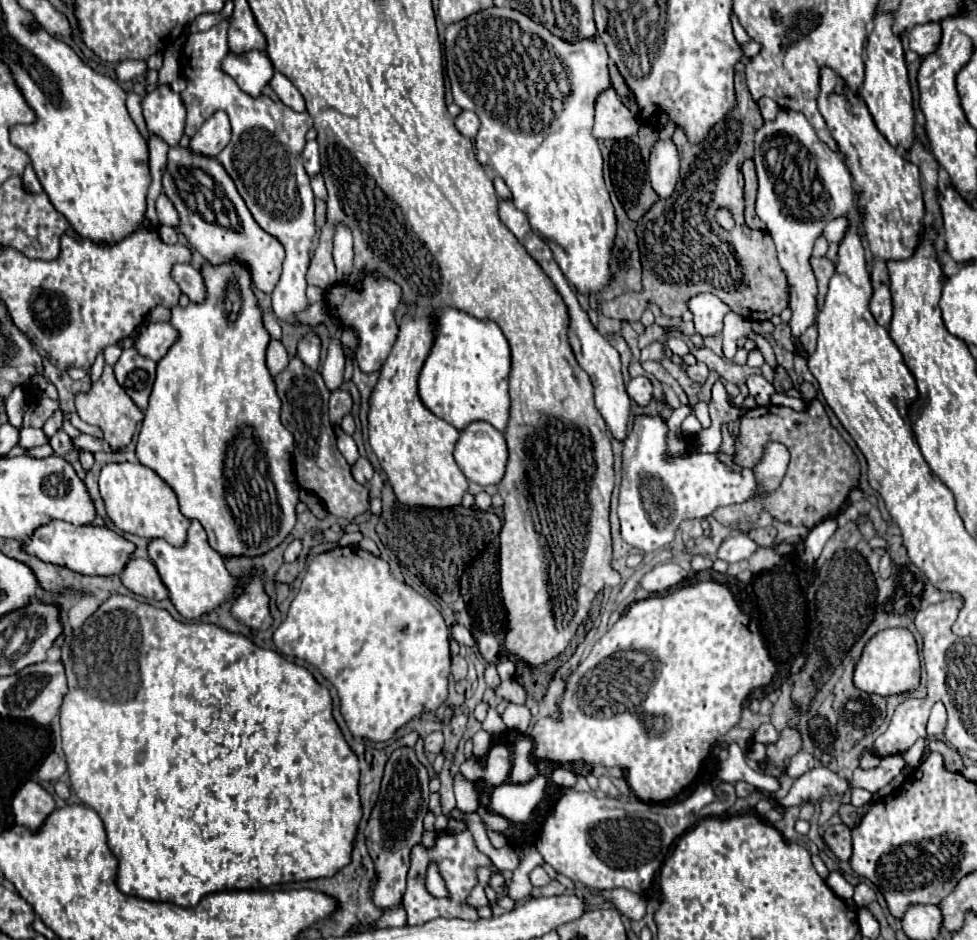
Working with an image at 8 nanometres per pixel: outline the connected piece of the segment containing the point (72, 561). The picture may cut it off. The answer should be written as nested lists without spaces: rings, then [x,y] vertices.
[[[52,520],[46,526],[40,526],[32,540],[24,544],[24,550],[44,562],[56,564],[56,566],[64,566],[70,568],[74,572],[86,574],[86,576],[112,576],[112,574],[120,574],[126,566],[126,562],[130,560],[130,554],[134,552],[134,544],[130,540],[126,540],[122,534],[116,534],[110,528],[104,526],[74,526],[70,522],[62,522],[62,520]]]

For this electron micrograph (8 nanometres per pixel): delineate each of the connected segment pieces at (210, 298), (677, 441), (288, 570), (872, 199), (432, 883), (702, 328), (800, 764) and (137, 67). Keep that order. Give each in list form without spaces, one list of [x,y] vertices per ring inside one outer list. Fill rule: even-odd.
[[[226,262],[226,264],[206,264],[200,268],[200,274],[204,278],[206,284],[206,298],[204,302],[190,302],[186,308],[182,306],[174,306],[170,308],[170,324],[178,330],[178,340],[170,346],[168,354],[158,362],[156,366],[156,382],[150,394],[150,404],[144,412],[144,420],[142,420],[142,430],[138,434],[138,444],[136,444],[136,456],[138,460],[148,466],[150,470],[154,470],[176,494],[178,504],[180,504],[180,512],[186,518],[196,518],[200,520],[200,524],[204,526],[210,546],[220,552],[222,556],[260,556],[268,550],[272,550],[274,546],[278,546],[294,528],[296,524],[296,504],[298,504],[298,488],[294,482],[294,470],[292,470],[292,450],[294,450],[294,440],[290,436],[290,432],[282,426],[280,422],[280,408],[282,402],[278,400],[276,394],[276,386],[274,386],[274,378],[270,376],[268,368],[266,368],[266,348],[270,342],[270,334],[264,328],[264,320],[262,320],[262,308],[258,304],[258,298],[252,290],[252,280],[250,280],[250,268],[246,268],[246,264],[238,264],[238,262]]]
[[[680,406],[666,420],[666,426],[668,426],[668,434],[666,434],[666,460],[686,452],[686,440],[684,440],[682,432],[680,432],[680,424],[682,424],[682,420],[688,414],[690,414],[690,408],[688,406]]]
[[[298,559],[293,563],[284,563],[278,570],[275,581],[290,584],[296,579],[298,573],[300,573],[304,567],[305,559]]]
[[[822,68],[818,110],[840,146],[840,152],[854,178],[858,206],[864,210],[864,234],[874,256],[870,266],[870,280],[874,284],[888,284],[886,262],[910,258],[920,244],[924,226],[920,172],[914,164],[906,162],[892,144],[888,144],[888,140],[874,126],[868,112],[866,118],[858,118],[848,112],[848,100],[838,92],[838,84],[842,84],[842,80],[836,76],[836,72],[832,72],[830,68]]]
[[[428,878],[428,880],[426,880],[426,890],[428,890],[434,898],[446,898],[446,896],[450,896],[450,894],[446,892],[446,884],[444,884],[442,878]]]
[[[698,294],[688,302],[690,312],[694,314],[696,332],[702,336],[720,336],[722,318],[730,308],[722,300],[712,300],[710,294]]]
[[[798,752],[798,754],[790,760],[790,764],[788,764],[788,768],[786,768],[786,774],[788,774],[790,778],[798,778],[798,776],[806,774],[808,770],[812,770],[814,766],[816,766],[816,762],[814,762],[814,758],[812,758],[810,754]]]
[[[126,60],[126,62],[118,64],[116,74],[120,80],[132,80],[132,78],[146,74],[146,70],[148,70],[148,66],[144,60]]]

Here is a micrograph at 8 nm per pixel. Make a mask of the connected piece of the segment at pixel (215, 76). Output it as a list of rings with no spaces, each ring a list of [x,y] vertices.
[[[224,18],[210,30],[190,34],[180,54],[182,76],[188,80],[188,86],[182,92],[188,110],[184,133],[194,136],[200,124],[216,110],[224,110],[230,116],[232,140],[216,158],[234,180],[258,226],[278,238],[286,250],[284,272],[272,292],[272,308],[280,320],[298,324],[296,316],[310,308],[304,274],[310,264],[310,244],[316,234],[314,194],[310,178],[302,168],[302,148],[306,144],[306,132],[312,128],[312,118],[308,112],[294,112],[280,100],[272,100],[264,94],[252,98],[238,88],[238,84],[222,70],[222,60],[230,54],[228,26],[230,18]]]

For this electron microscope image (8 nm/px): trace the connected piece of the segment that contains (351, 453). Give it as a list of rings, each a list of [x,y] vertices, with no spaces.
[[[336,428],[336,438],[338,438],[338,450],[342,452],[342,456],[344,456],[350,464],[354,464],[354,460],[358,458],[358,448],[356,448],[352,436],[348,436],[348,434],[344,434],[340,428]]]

